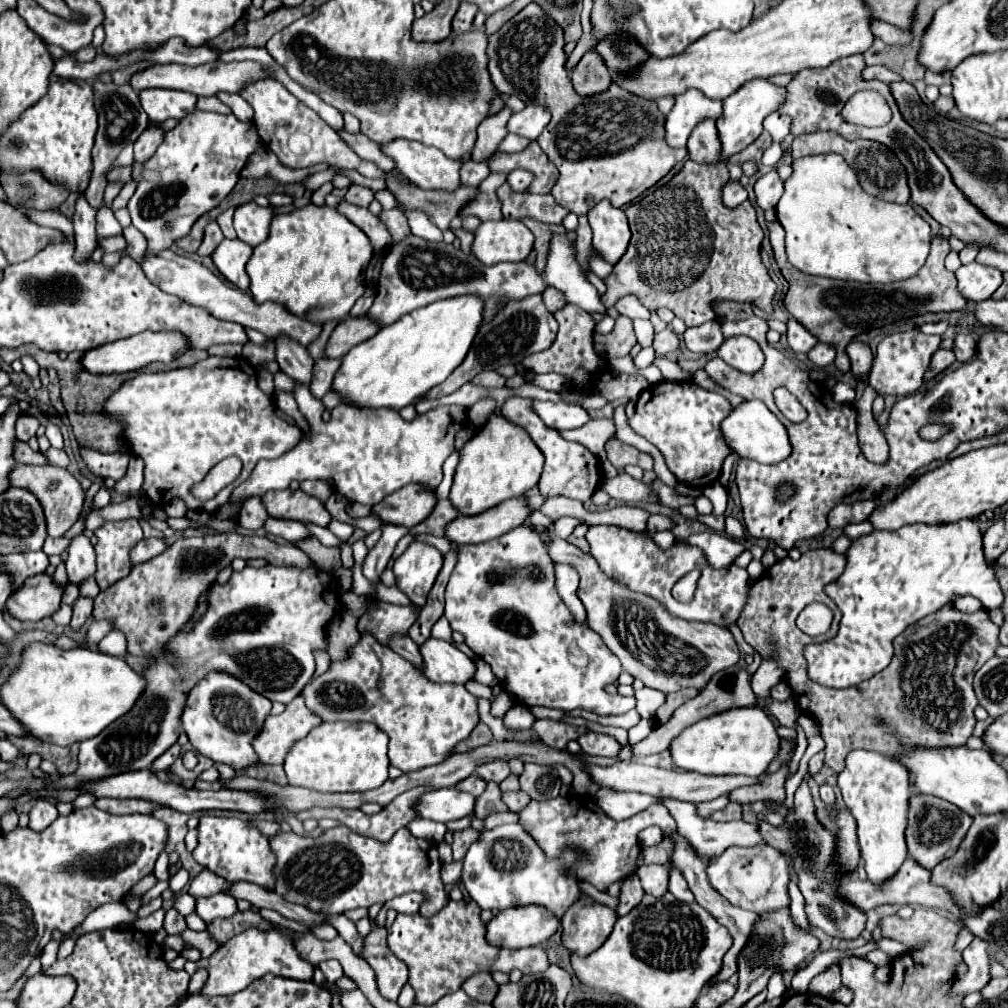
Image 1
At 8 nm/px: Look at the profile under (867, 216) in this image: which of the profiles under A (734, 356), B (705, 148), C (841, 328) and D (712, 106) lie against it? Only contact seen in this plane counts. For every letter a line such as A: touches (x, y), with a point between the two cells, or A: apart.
A: apart
B: apart
C: touches (845, 280)
D: apart

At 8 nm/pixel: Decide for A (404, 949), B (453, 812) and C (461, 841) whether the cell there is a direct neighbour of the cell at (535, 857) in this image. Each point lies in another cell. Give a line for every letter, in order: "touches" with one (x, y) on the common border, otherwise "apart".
A: touches (476, 904)
B: apart
C: touches (470, 846)

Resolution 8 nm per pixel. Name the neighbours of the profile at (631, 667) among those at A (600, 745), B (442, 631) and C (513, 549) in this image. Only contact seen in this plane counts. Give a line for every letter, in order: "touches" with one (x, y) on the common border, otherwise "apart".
A: apart
B: apart
C: touches (606, 644)

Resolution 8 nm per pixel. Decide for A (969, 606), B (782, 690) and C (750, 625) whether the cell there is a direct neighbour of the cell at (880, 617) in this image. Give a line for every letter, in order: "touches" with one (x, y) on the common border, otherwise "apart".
A: touches (969, 595)
B: apart
C: touches (837, 632)

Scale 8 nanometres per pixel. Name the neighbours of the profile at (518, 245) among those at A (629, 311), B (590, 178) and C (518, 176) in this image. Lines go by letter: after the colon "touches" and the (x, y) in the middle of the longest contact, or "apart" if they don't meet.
A: apart
B: apart
C: apart

